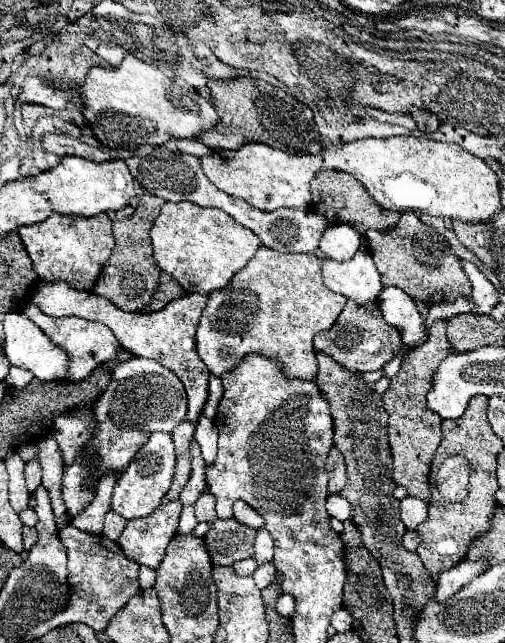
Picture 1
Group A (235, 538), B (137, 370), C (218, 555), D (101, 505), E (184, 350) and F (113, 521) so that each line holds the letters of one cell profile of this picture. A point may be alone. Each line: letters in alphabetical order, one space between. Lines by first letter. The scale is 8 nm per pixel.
A C
B
D
E
F

